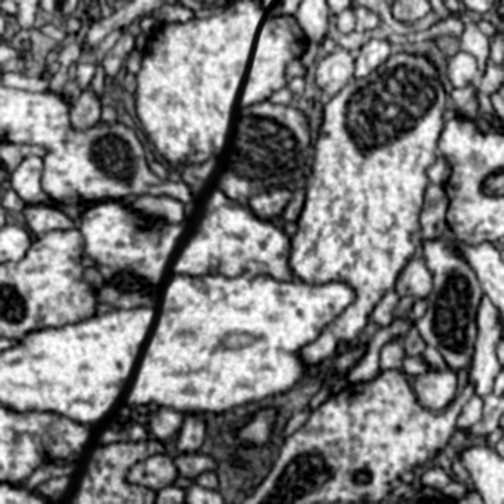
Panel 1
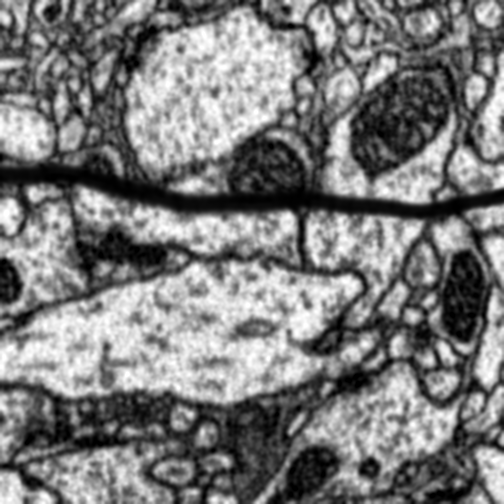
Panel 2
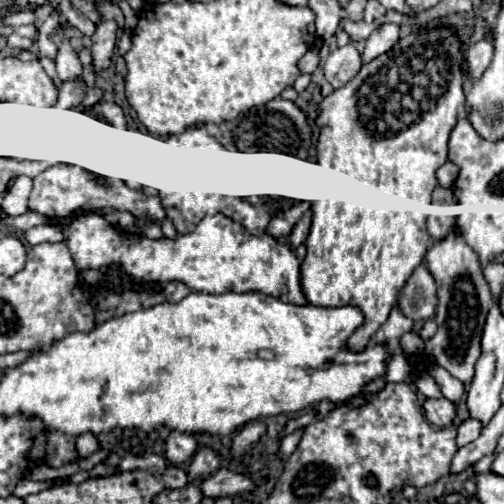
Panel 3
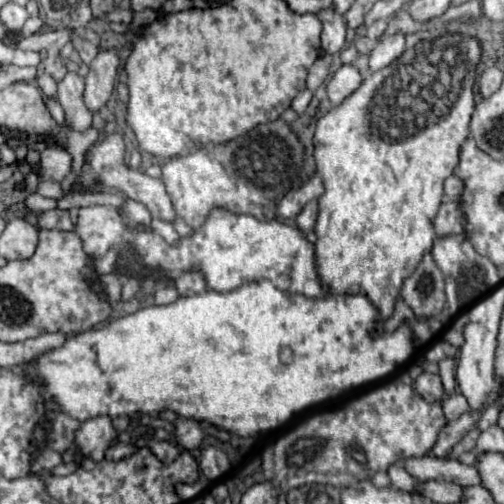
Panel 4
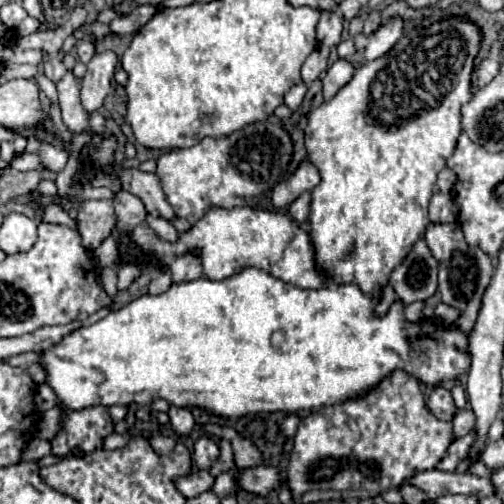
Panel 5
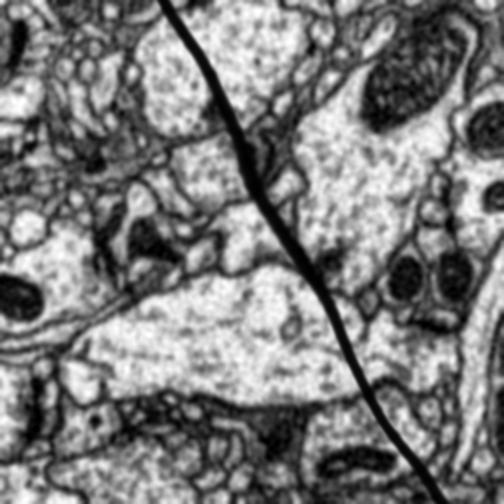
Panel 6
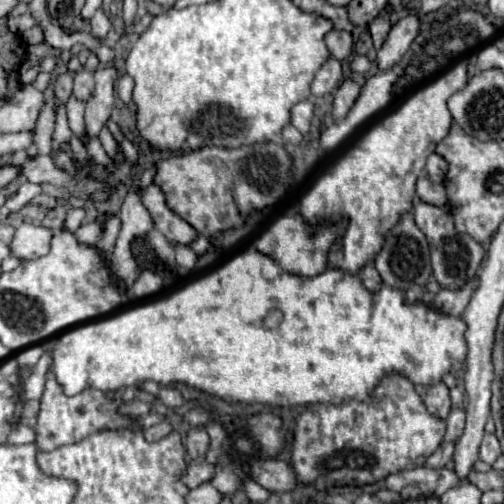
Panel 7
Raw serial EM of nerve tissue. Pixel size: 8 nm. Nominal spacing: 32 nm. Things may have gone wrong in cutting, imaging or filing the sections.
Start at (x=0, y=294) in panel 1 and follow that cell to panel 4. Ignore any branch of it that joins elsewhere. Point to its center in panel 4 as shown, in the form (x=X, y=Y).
(x=56, y=290)

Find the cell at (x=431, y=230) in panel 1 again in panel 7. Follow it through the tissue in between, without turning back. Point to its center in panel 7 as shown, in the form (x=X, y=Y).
(x=433, y=193)

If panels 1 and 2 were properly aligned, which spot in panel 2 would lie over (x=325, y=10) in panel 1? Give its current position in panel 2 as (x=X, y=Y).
(x=333, y=23)

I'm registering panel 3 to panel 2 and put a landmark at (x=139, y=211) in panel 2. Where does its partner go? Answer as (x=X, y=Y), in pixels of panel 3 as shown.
(x=137, y=254)

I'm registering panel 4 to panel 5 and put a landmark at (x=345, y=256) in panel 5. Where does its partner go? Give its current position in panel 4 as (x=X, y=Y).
(x=352, y=265)

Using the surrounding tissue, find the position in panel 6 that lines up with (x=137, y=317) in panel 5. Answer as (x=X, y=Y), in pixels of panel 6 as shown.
(x=144, y=313)

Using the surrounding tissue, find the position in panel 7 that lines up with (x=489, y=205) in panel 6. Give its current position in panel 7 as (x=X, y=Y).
(x=488, y=189)

